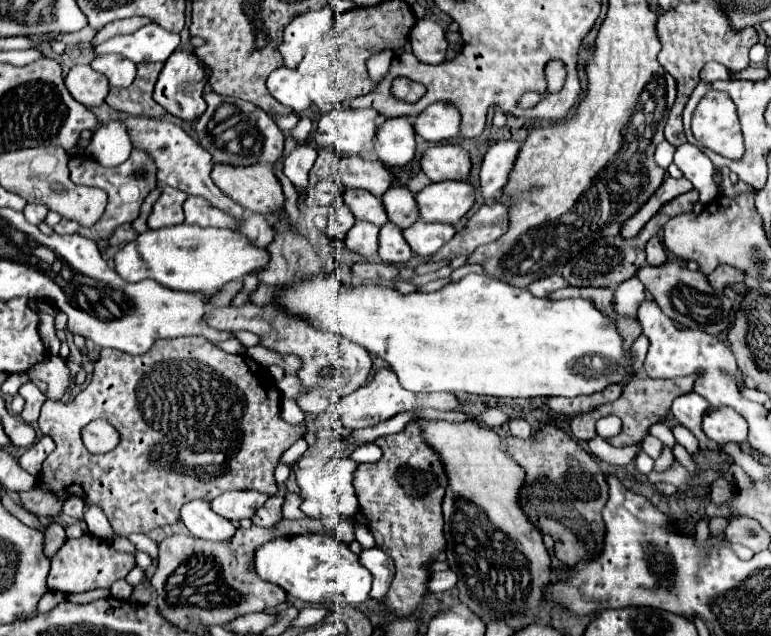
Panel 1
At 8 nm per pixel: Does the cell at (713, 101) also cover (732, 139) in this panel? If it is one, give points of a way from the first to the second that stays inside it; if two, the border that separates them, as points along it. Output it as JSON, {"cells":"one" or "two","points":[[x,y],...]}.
{"cells":"one","points":[[722,136]]}

